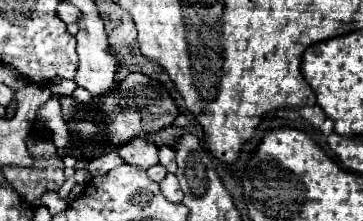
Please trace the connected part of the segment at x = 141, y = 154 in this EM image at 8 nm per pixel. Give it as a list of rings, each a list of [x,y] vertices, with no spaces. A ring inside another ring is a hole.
[[[144,137],[130,139],[122,147],[118,147],[118,153],[126,163],[138,165],[142,169],[148,169],[158,163],[158,147]]]

